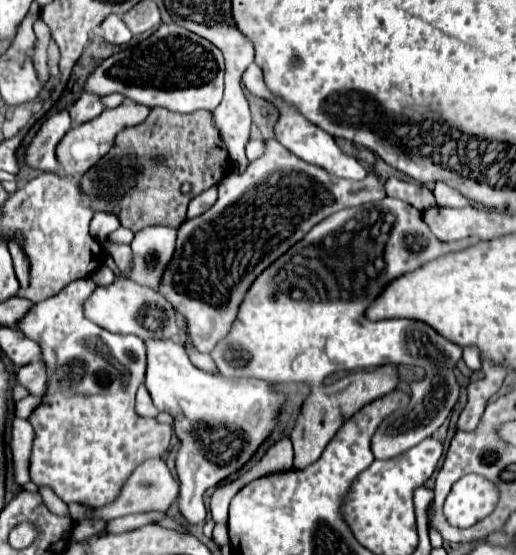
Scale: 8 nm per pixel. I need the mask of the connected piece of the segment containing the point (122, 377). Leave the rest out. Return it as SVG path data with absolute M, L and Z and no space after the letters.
M91 278L69 282L67 288L53 298L33 304L33 308L17 322L17 328L41 346L41 356L47 366L47 394L43 394L41 404L29 418L35 430L29 458L31 482L51 488L65 504L77 502L87 508L103 508L119 498L131 472L147 458L161 458L167 452L173 434L169 424L161 424L155 418L139 418L135 414L135 392L145 380L145 344L133 334L111 334L83 316L83 302L95 288Z

